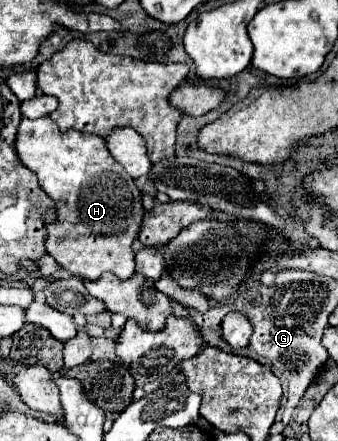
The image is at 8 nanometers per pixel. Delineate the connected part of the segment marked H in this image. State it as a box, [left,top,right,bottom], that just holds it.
[17,115,143,279]

